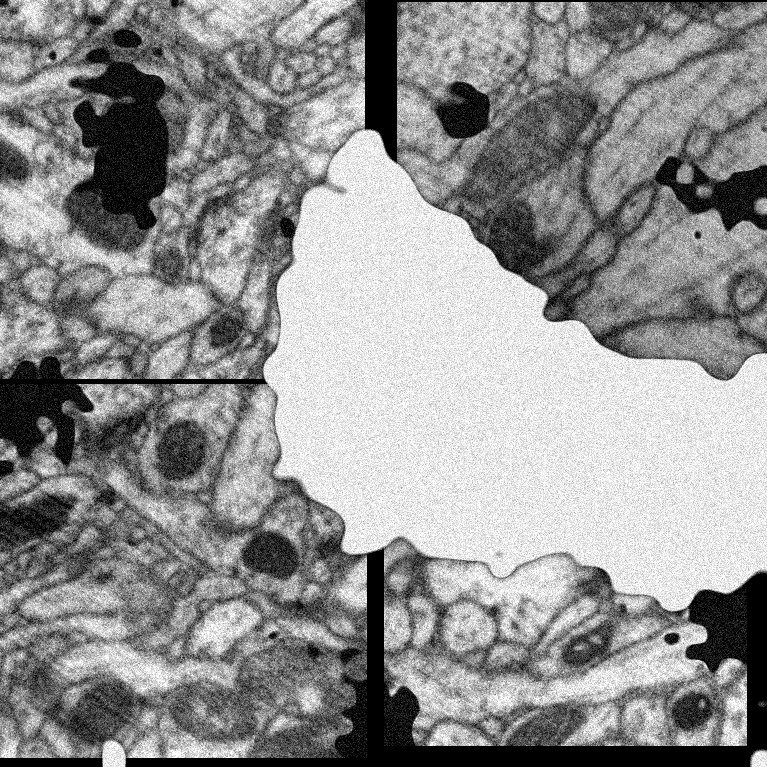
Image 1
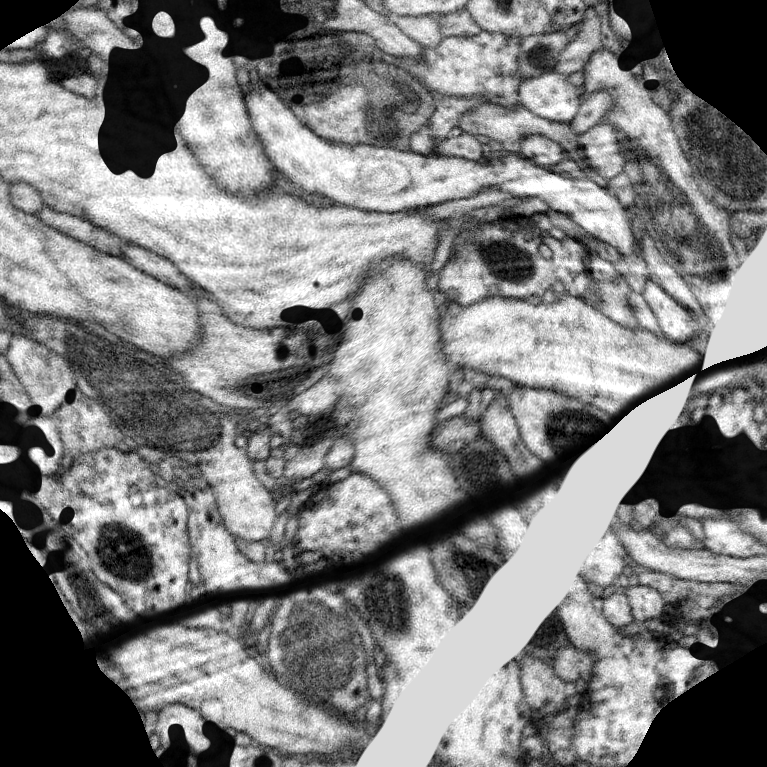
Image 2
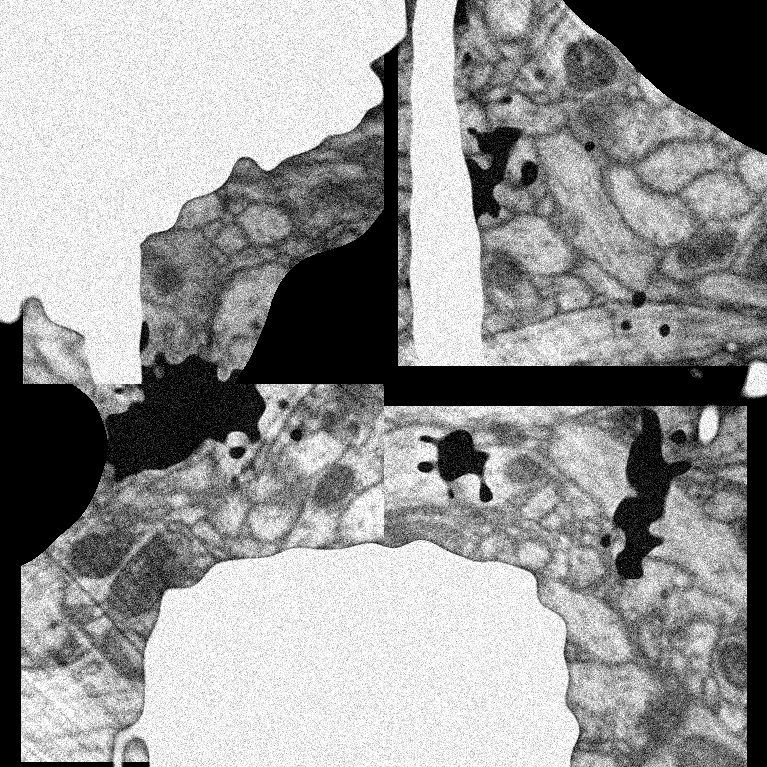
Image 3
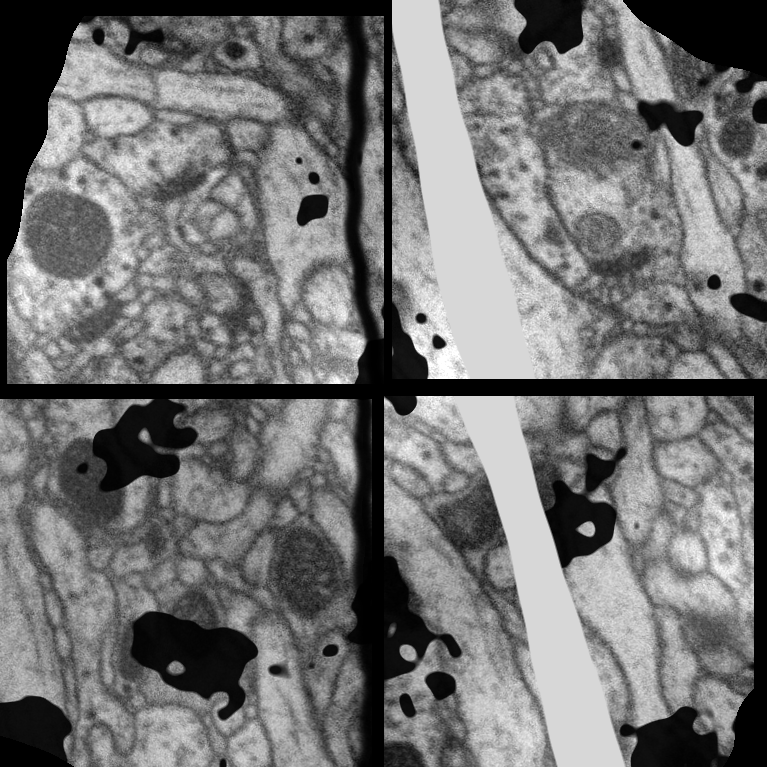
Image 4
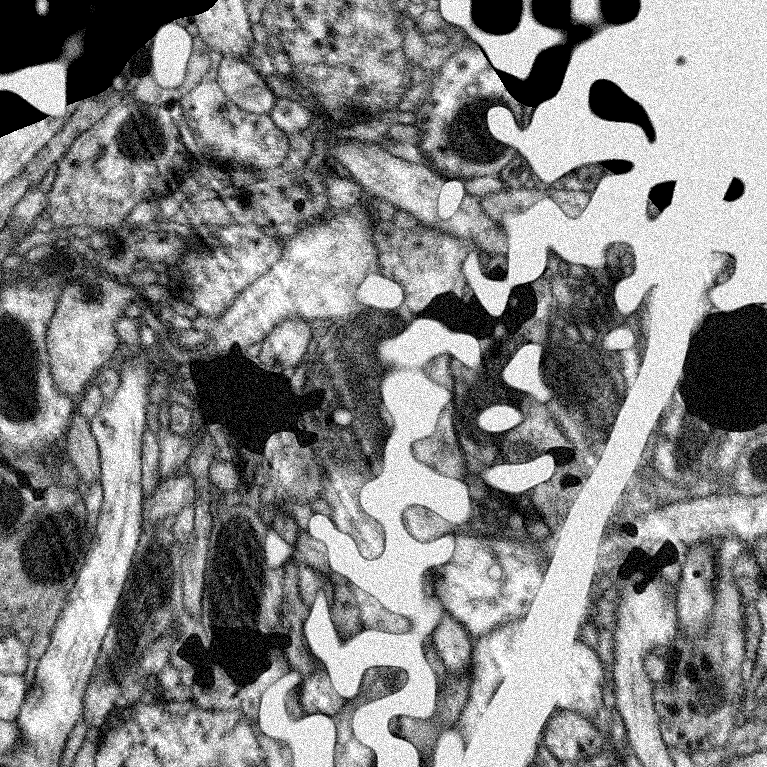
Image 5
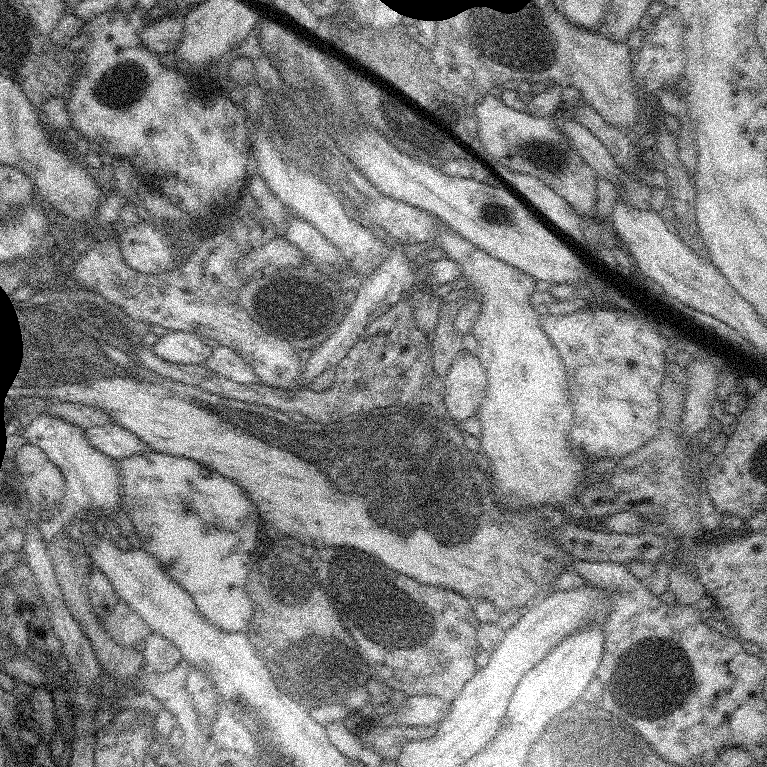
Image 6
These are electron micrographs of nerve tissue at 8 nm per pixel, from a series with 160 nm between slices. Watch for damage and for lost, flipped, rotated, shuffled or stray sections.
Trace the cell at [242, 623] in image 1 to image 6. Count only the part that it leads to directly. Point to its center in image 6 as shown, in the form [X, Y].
[183, 348]

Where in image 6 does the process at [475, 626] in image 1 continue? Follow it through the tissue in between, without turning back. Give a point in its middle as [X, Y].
[89, 475]

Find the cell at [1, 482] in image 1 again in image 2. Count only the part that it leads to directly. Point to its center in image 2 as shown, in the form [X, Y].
[725, 538]

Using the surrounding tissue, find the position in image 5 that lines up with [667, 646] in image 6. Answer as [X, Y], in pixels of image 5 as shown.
[453, 130]

